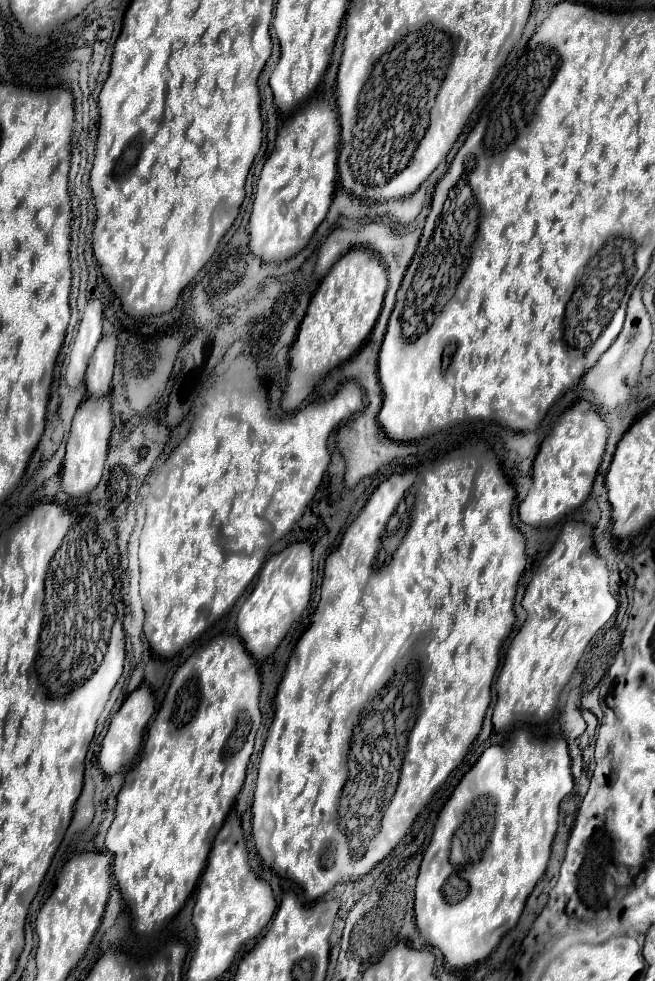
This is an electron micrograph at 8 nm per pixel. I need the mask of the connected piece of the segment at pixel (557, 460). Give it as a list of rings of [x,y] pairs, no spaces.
[[[580,401],[566,409],[554,429],[546,435],[532,467],[532,487],[520,503],[520,519],[526,525],[550,527],[569,511],[580,507],[590,491],[608,437],[608,427],[594,405]]]

